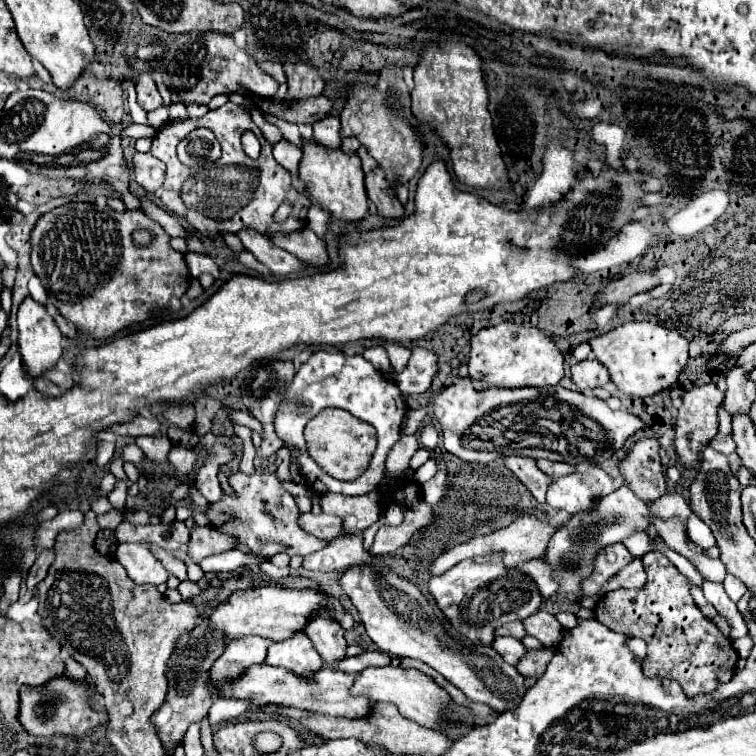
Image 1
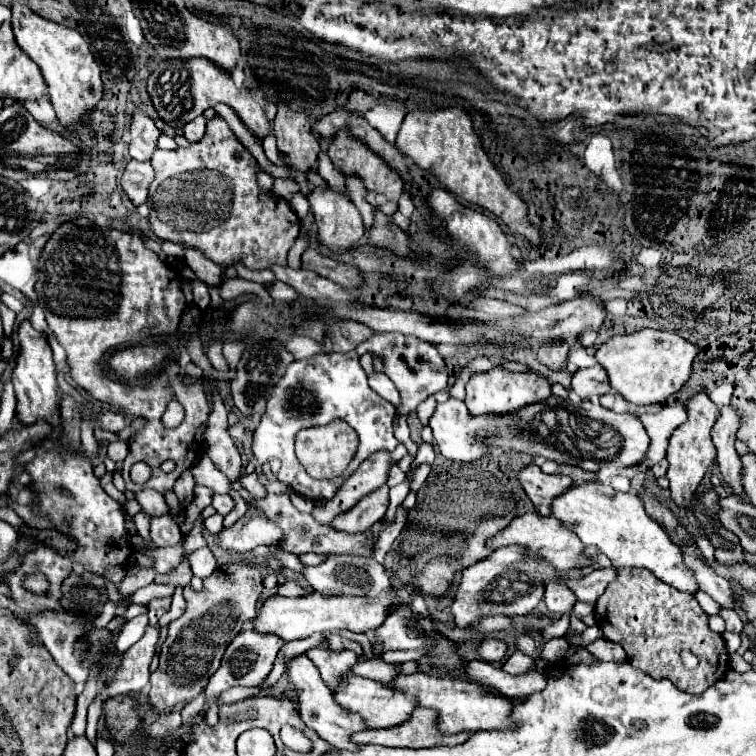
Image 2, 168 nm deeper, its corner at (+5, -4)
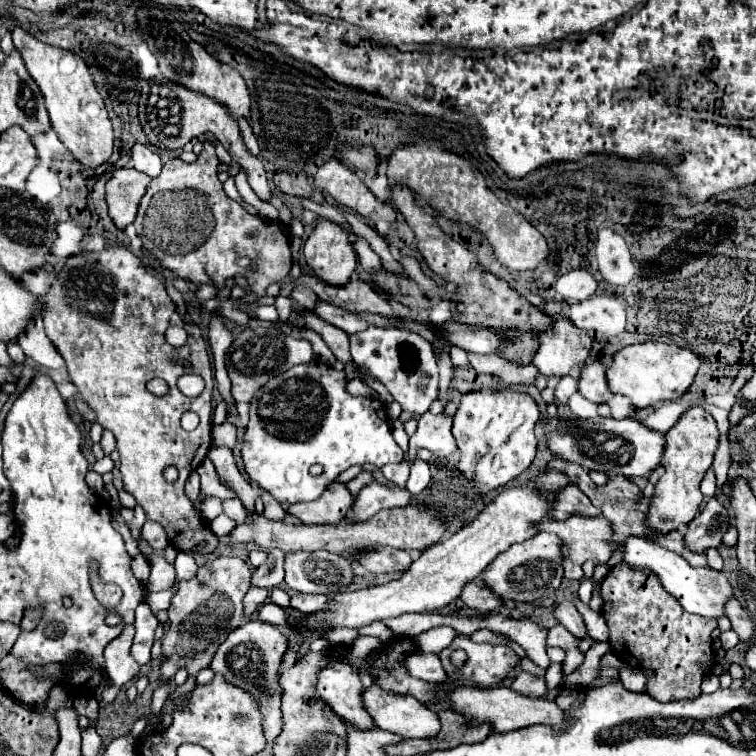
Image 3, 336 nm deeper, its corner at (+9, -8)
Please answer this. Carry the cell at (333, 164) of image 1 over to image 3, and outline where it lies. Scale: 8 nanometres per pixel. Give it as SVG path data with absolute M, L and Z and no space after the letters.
M318 217L314 231L304 243L304 257L322 281L334 285L350 281L358 263L350 235L346 227Z

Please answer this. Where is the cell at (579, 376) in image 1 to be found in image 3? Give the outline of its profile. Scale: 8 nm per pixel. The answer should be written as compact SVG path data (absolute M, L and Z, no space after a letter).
M588 363L580 371L578 391L582 397L586 397L592 403L606 403L612 397L604 371L606 369L600 363Z

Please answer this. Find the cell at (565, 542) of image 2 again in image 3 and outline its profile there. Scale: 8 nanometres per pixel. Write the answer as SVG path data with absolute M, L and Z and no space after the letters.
M570 517L566 521L542 521L536 525L538 531L552 531L562 539L562 567L566 579L582 579L582 565L592 559L596 563L606 563L612 557L610 547L606 547L606 539L612 539L612 527L606 517Z

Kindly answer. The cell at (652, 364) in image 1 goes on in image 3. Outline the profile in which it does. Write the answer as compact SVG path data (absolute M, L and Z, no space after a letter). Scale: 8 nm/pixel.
M646 341L628 345L622 351L618 351L606 369L606 379L612 393L626 395L628 399L632 399L636 407L650 407L658 401L670 401L682 397L686 389L692 385L698 367L700 359L694 351L678 345Z

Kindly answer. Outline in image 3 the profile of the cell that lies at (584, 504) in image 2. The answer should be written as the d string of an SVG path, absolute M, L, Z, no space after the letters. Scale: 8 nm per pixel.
M632 535L624 543L610 541L610 547L612 547L612 551L620 551L622 561L628 563L630 567L634 567L634 569L654 569L654 575L660 579L662 587L672 597L676 597L676 601L688 613L696 613L696 615L702 615L702 617L720 617L720 615L724 615L722 607L724 607L726 599L730 599L730 595L734 595L732 585L722 571L704 569L704 567L696 569L696 567L688 565L688 561L682 559L678 553L660 547L656 541Z

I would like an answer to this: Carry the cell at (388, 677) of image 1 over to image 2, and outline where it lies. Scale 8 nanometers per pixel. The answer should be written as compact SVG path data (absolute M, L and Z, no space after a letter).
M412 673L412 675L398 675L392 685L398 691L410 693L418 697L420 707L430 707L440 713L438 729L442 733L460 733L460 731L482 731L482 729L508 729L516 727L510 719L512 715L512 699L500 695L494 689L484 689L482 685L468 681L468 679L454 679L454 677L432 677L426 673Z

